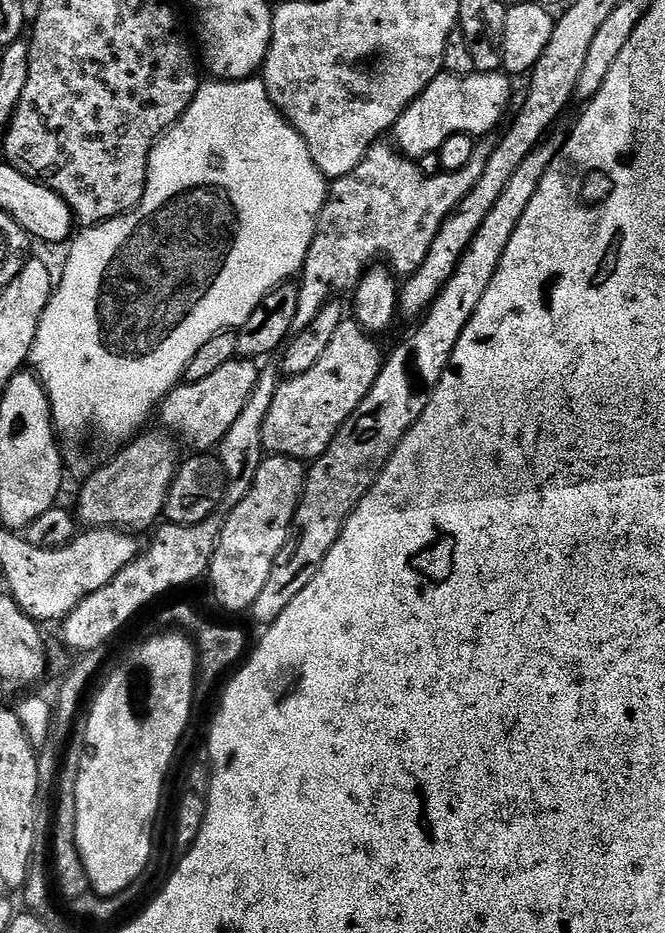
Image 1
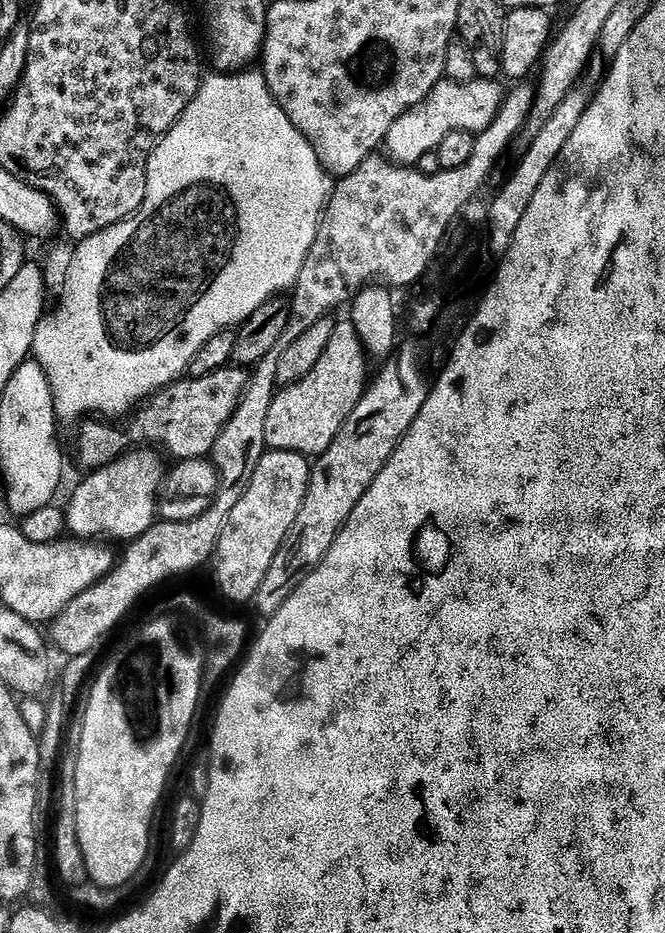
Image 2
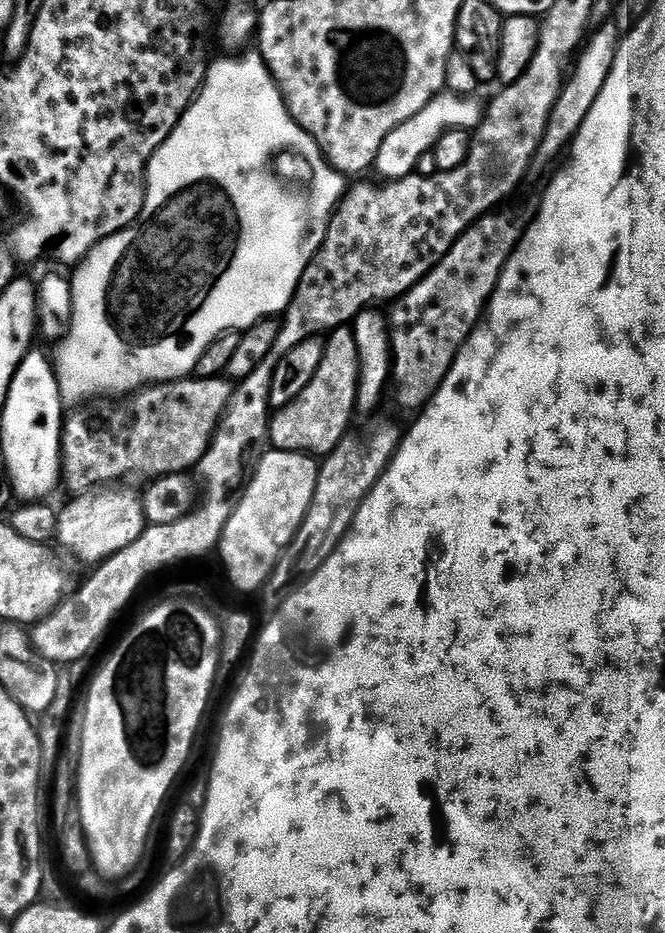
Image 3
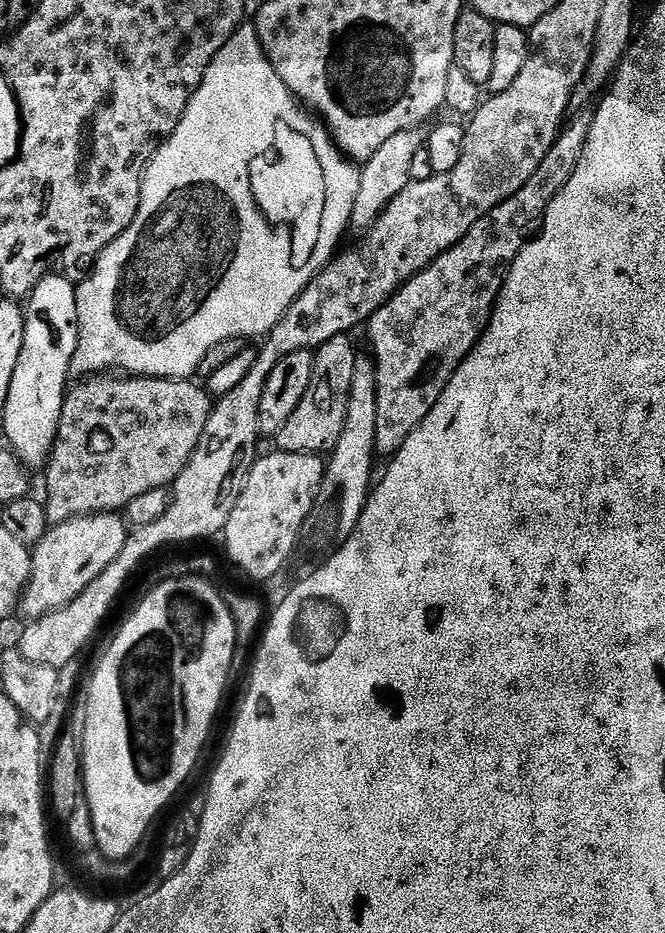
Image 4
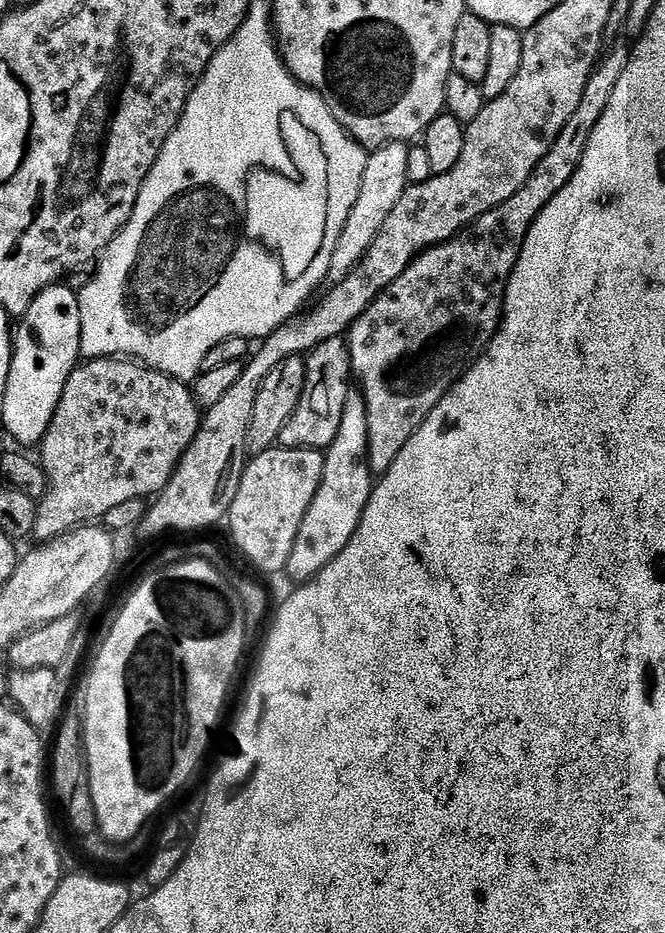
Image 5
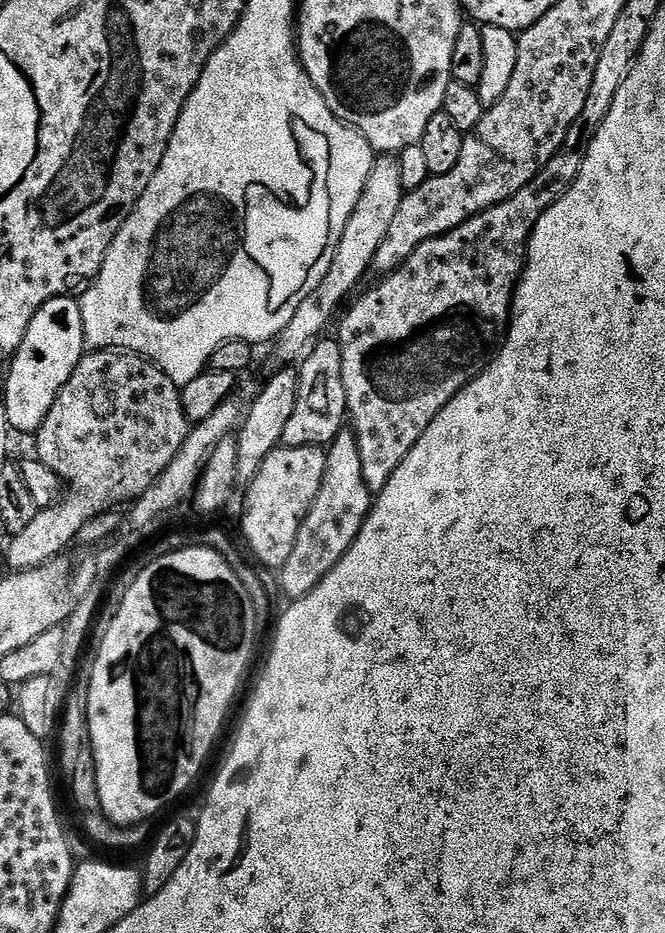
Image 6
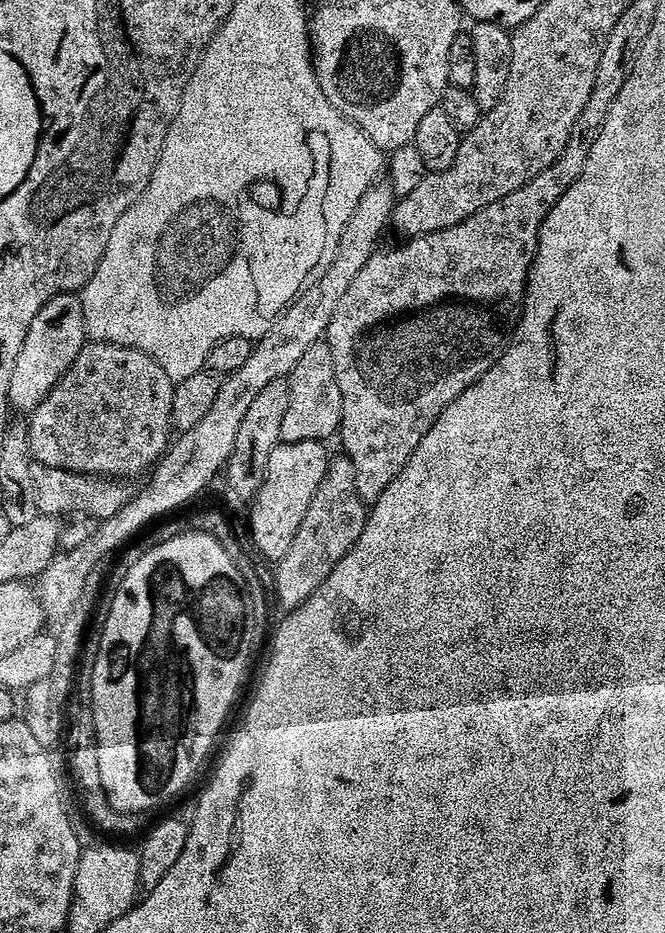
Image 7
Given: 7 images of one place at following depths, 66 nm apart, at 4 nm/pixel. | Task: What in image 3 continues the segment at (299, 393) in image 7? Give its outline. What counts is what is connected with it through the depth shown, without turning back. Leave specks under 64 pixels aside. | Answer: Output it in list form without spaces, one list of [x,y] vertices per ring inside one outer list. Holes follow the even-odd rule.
[[[351,327],[337,328],[327,337],[318,374],[284,408],[271,417],[268,439],[278,452],[302,452],[313,458],[327,457],[345,439],[348,423],[356,412],[356,387],[360,377],[358,346]]]

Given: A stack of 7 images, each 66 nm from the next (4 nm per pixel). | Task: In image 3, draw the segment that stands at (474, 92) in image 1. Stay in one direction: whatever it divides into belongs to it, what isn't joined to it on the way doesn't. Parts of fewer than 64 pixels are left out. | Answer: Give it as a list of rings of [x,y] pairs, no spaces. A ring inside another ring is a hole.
[[[443,91],[439,96],[435,96],[414,118],[402,122],[390,134],[386,134],[386,142],[382,142],[382,150],[378,150],[378,158],[374,165],[374,172],[380,176],[385,176],[385,181],[401,180],[413,175],[417,171],[416,163],[420,159],[427,157],[432,149],[442,138],[442,134],[454,128],[465,130],[475,130],[482,123],[482,104],[476,98],[458,96],[450,91]]]

